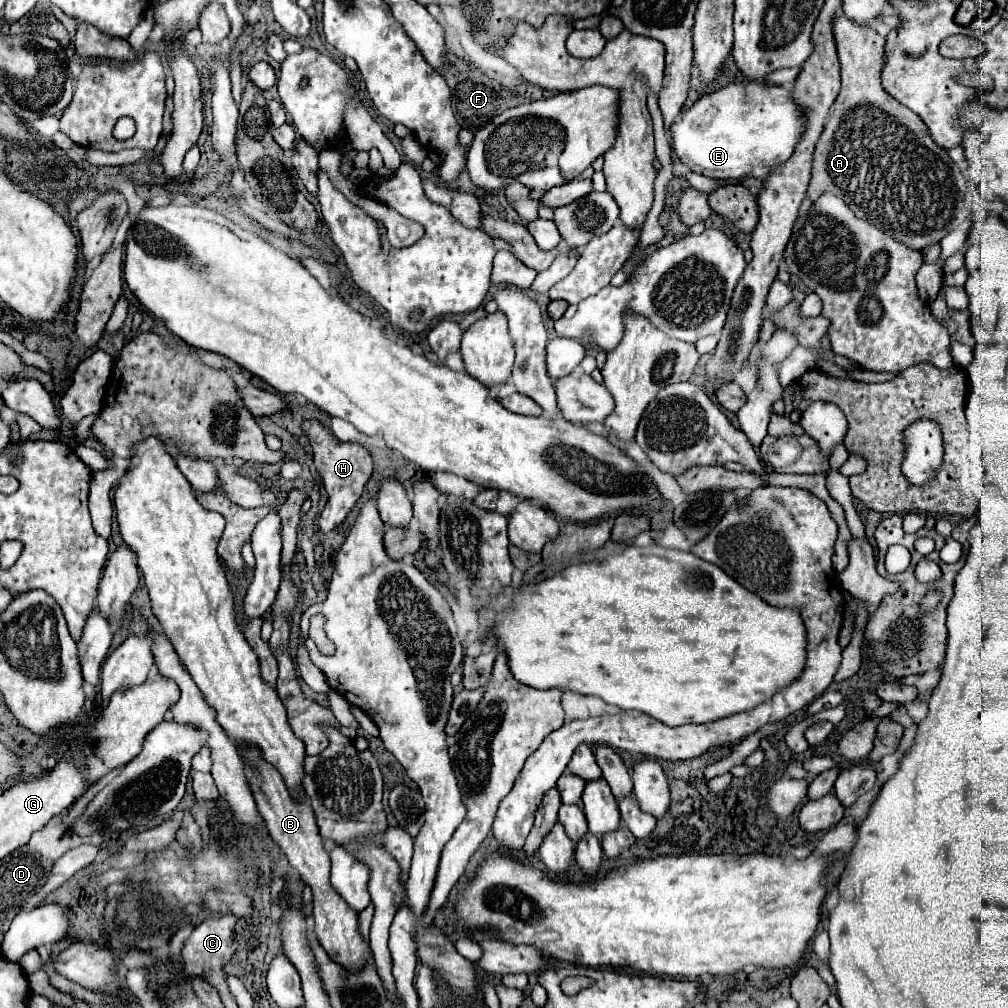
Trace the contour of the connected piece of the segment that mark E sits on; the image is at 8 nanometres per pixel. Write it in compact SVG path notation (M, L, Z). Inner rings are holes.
M731 83L703 95L671 127L673 151L691 171L715 179L739 179L755 167L779 167L795 151L805 133L805 111L785 87Z

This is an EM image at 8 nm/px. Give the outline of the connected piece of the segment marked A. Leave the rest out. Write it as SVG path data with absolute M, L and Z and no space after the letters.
M845 15L835 17L833 33L841 61L841 91L831 105L827 125L813 151L807 197L815 203L823 193L833 193L851 207L855 217L869 221L911 249L923 249L939 243L957 225L957 221L965 219L965 211L969 211L965 205L967 183L961 169L947 151L931 139L925 123L883 89L881 71L885 65L885 37L869 27L851 23Z

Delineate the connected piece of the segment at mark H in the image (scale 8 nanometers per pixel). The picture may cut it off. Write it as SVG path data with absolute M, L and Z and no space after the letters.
M313 419L303 421L301 427L303 427L303 433L309 437L309 443L313 445L313 453L315 453L313 463L315 463L315 469L321 475L321 481L323 481L325 491L329 495L327 505L321 511L319 521L317 521L319 531L327 533L327 531L333 531L335 527L339 527L343 523L347 513L353 509L353 505L361 497L361 493L365 489L365 483L371 477L373 461L371 461L369 451L363 445L359 445L359 443L343 443L327 427L313 429Z

